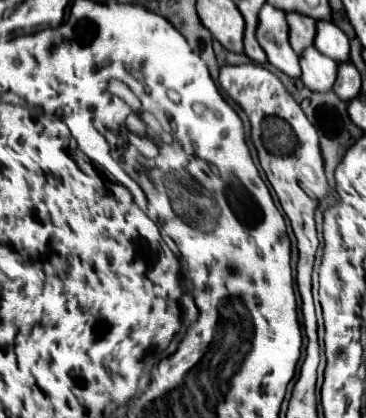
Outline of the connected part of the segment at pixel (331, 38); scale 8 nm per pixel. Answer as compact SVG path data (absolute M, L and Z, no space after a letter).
M330 21L316 23L316 39L314 47L326 57L334 59L338 65L350 63L350 39L342 29L338 29Z

